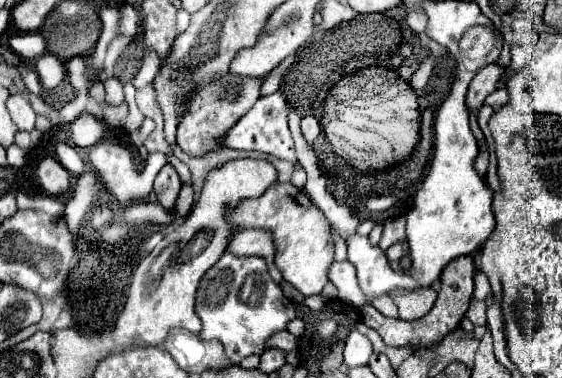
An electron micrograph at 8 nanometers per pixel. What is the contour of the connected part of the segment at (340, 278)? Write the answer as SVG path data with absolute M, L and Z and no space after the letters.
M350 261L334 263L330 267L330 281L340 291L340 299L342 301L346 301L346 303L350 303L354 307L362 307L362 305L368 303L368 301L364 301L364 295L360 295L356 267Z

